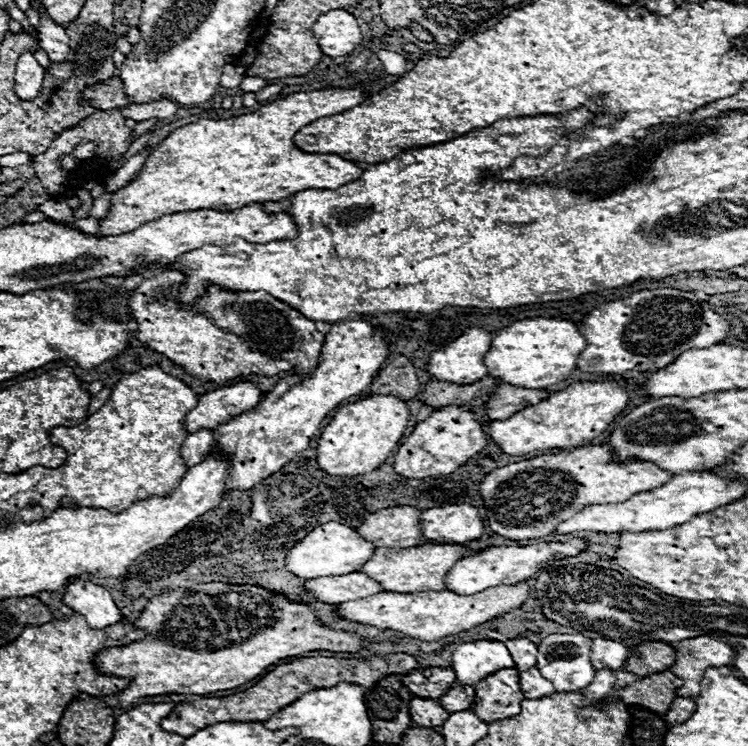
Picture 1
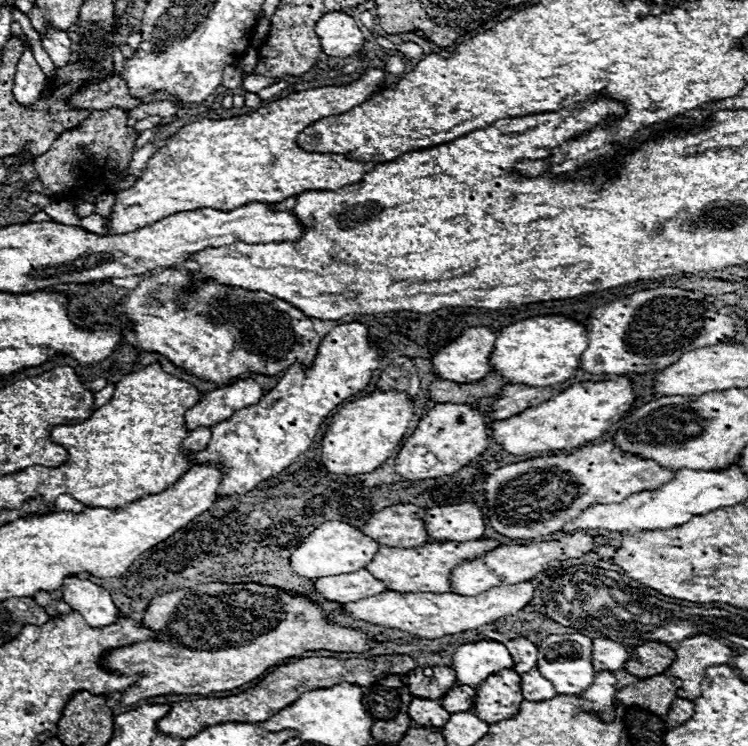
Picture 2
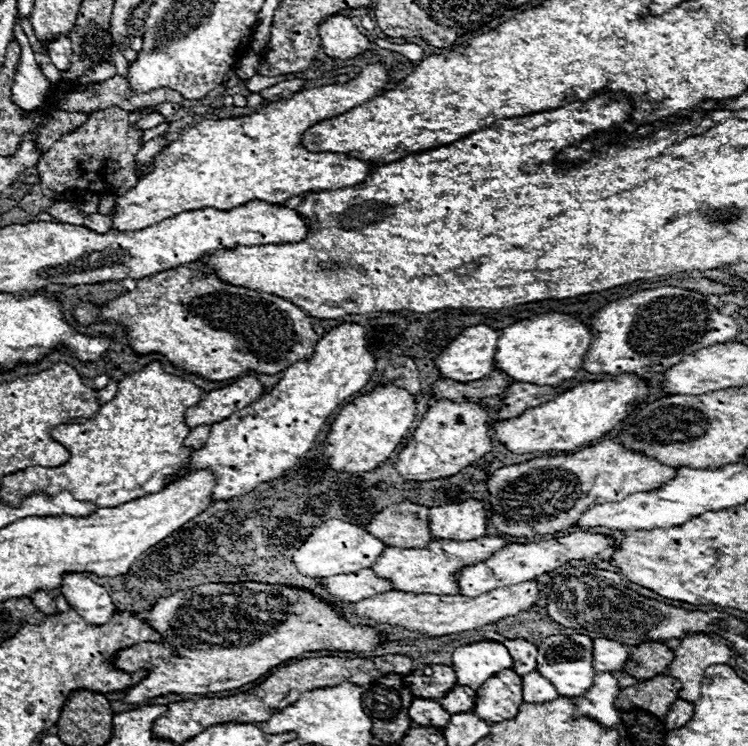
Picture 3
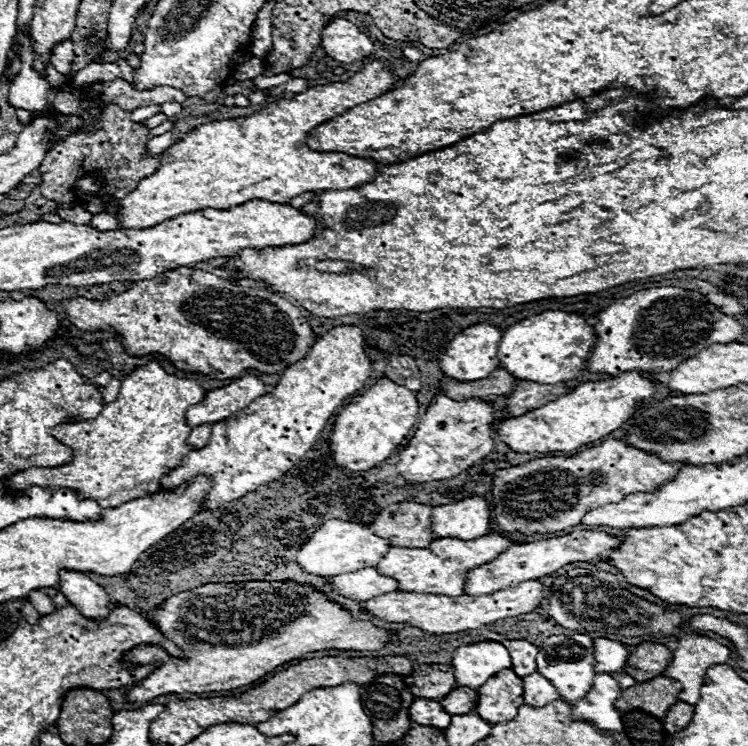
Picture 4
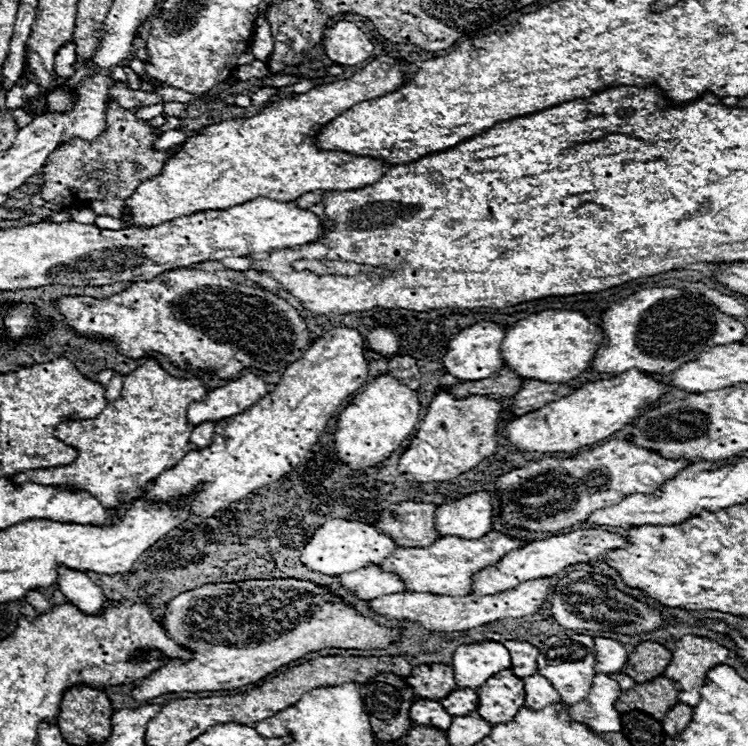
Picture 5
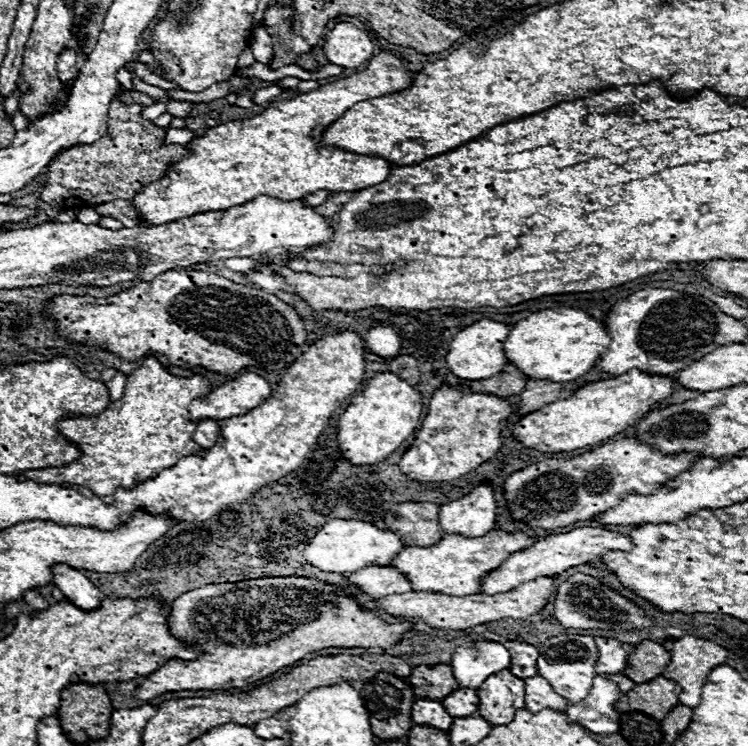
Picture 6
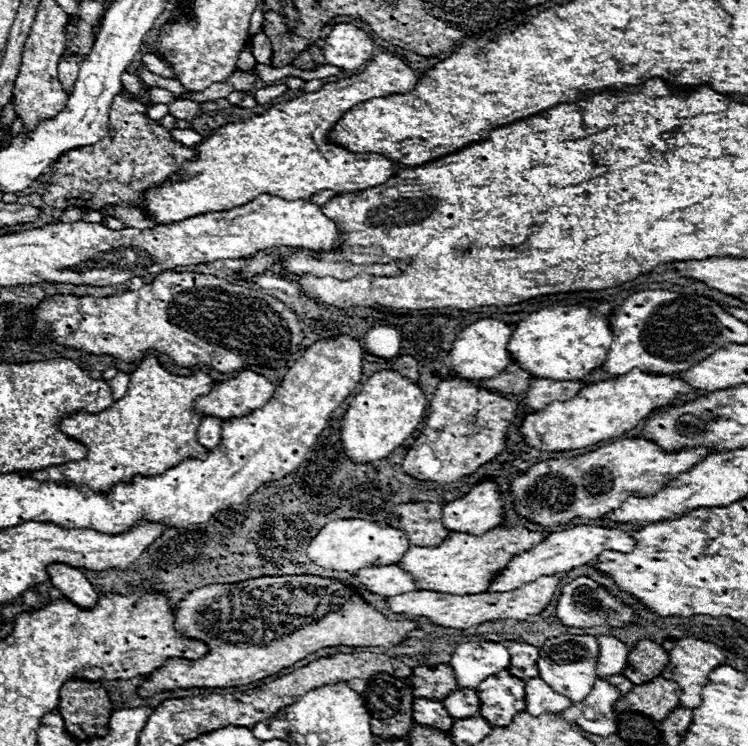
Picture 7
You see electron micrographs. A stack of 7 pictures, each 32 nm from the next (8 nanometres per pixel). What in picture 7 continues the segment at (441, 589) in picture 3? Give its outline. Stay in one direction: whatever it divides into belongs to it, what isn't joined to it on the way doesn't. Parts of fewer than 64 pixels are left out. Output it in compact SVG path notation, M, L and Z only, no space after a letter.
M522 526L492 528L482 536L450 534L440 546L410 546L408 552L396 562L400 568L412 574L418 590L434 590L444 594L480 594L486 590L488 580L508 564L508 560L528 548L540 544L546 538L542 532L532 532Z

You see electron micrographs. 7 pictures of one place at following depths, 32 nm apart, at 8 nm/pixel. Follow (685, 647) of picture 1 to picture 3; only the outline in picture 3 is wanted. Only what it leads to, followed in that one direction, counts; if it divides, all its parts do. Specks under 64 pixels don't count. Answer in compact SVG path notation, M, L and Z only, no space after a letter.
M694 634L680 640L674 650L674 660L666 674L682 682L678 698L696 702L700 698L700 686L704 680L704 670L714 664L728 664L732 650L706 634Z

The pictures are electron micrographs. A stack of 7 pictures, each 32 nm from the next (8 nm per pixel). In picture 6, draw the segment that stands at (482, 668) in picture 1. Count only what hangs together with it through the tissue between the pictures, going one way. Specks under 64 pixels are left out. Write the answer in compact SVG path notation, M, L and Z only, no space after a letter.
M468 642L456 648L450 666L460 688L478 688L488 676L510 668L510 654L500 642Z

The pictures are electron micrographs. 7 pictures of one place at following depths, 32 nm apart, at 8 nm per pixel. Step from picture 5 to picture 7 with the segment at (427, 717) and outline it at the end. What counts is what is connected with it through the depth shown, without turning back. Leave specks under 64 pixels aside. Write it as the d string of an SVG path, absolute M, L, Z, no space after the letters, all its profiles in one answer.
M428 698L414 700L412 718L416 724L432 724L432 728L444 728L444 730L450 730L454 724L444 704L440 700L428 700Z

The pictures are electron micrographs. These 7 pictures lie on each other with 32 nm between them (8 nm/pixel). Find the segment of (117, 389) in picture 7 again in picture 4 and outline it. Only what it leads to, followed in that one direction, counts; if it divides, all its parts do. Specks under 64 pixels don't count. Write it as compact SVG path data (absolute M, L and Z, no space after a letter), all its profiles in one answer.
M112 378L110 384L102 388L102 400L104 400L104 402L112 402L112 400L118 396L118 390L120 390L120 380Z

